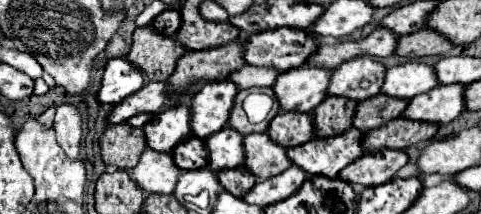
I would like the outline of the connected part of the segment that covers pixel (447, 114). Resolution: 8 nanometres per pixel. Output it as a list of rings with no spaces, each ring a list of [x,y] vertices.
[[[436,85],[432,91],[426,91],[408,101],[408,109],[404,109],[404,117],[410,121],[424,121],[432,125],[446,125],[456,119],[464,111],[464,85]]]

